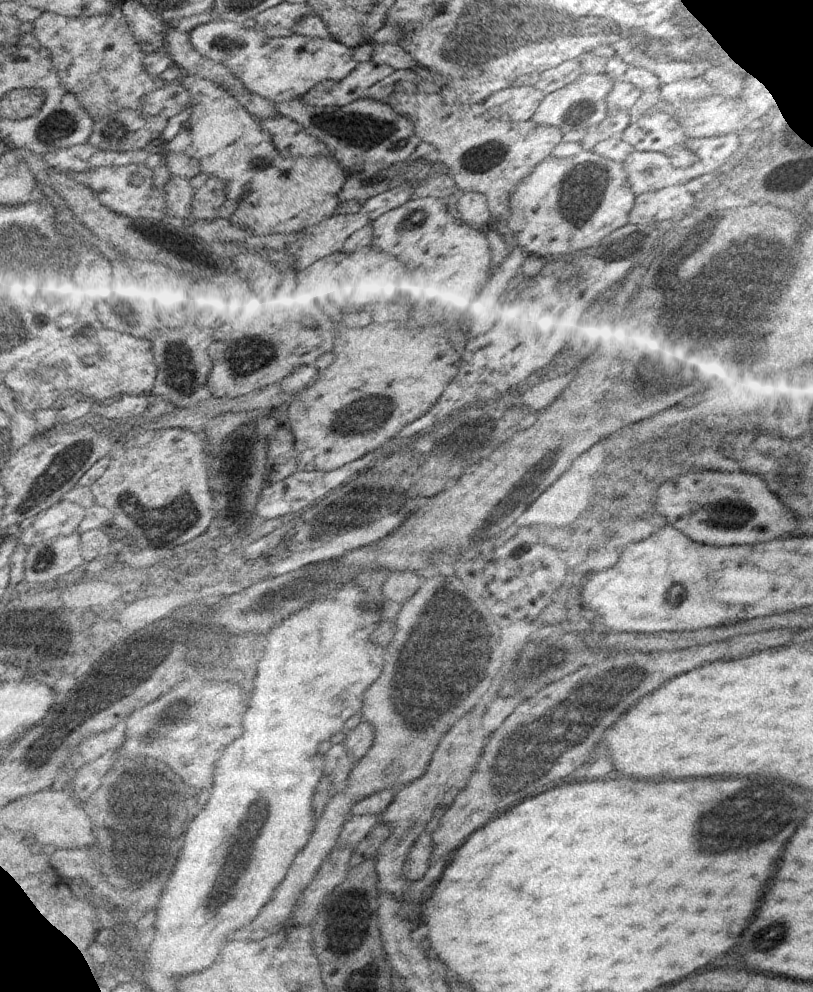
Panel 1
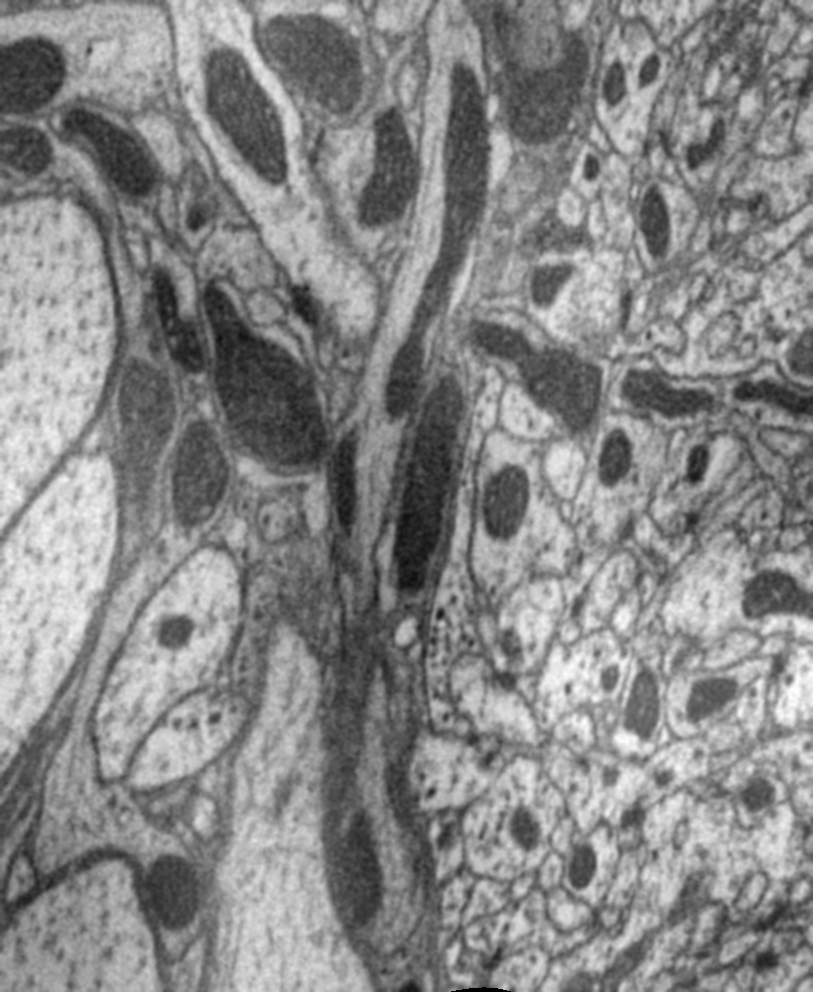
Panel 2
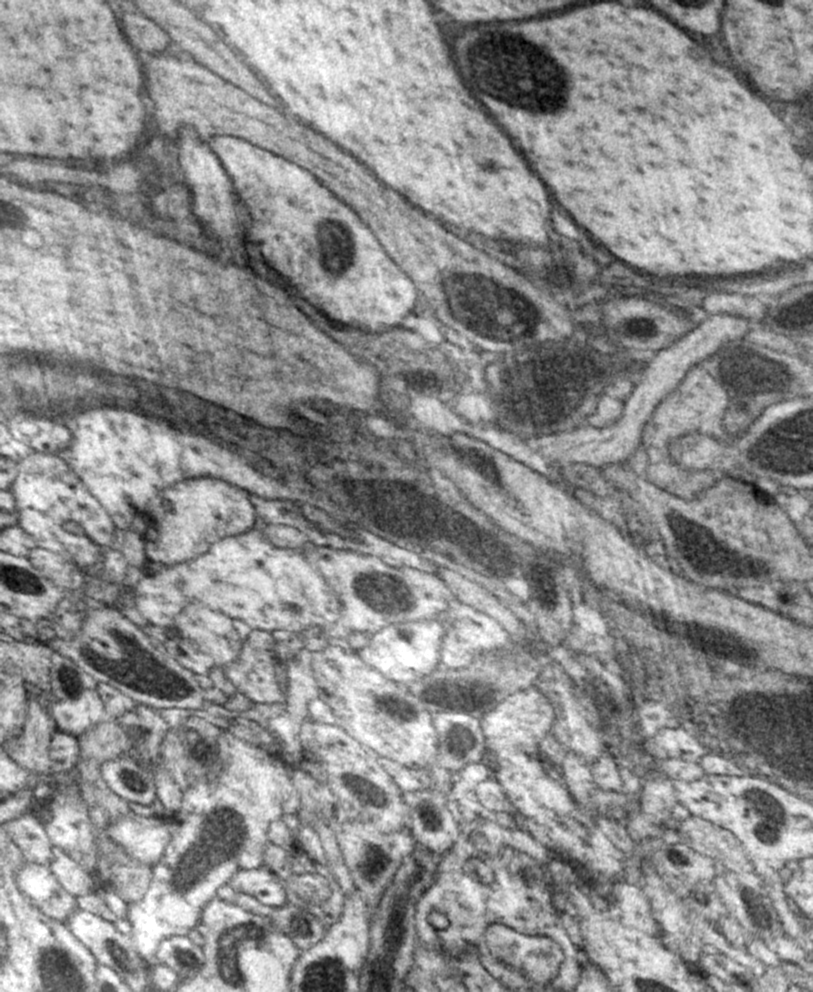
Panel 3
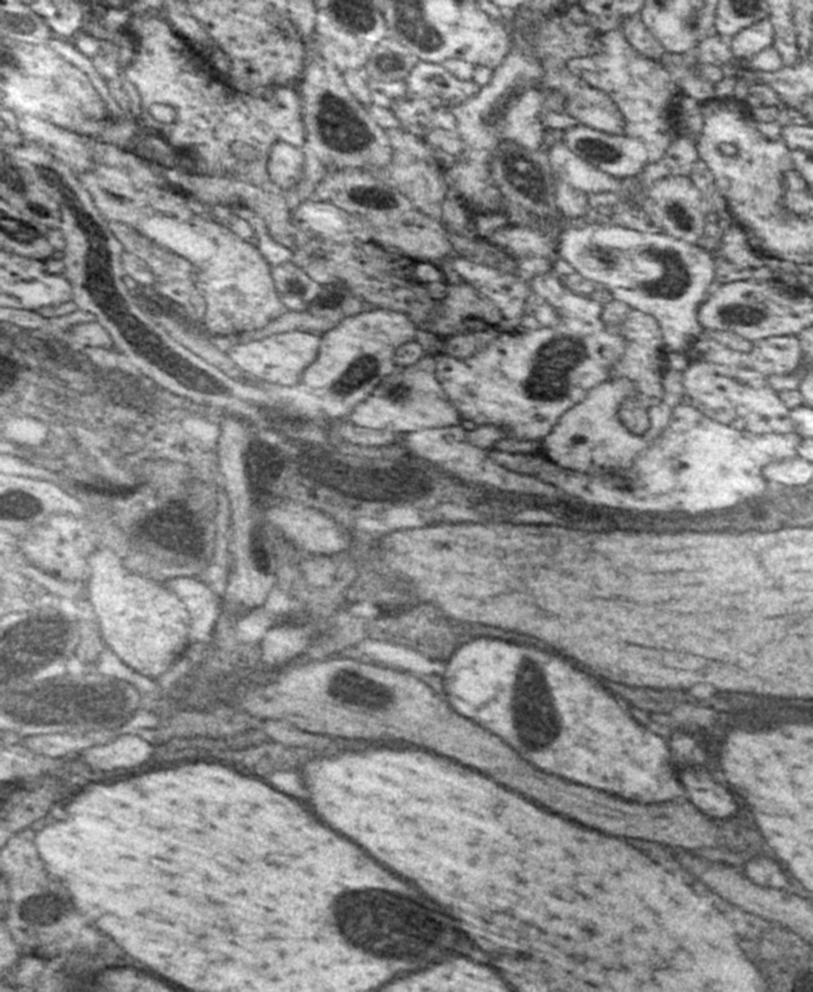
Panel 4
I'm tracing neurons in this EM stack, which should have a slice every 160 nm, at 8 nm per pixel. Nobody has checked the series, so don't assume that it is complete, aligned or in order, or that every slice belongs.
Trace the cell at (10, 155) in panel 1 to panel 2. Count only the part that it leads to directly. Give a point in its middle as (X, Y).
(770, 402)

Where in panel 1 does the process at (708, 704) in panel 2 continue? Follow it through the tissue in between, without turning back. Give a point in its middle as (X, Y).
(364, 135)

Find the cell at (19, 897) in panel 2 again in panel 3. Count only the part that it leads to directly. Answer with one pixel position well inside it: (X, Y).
(143, 33)

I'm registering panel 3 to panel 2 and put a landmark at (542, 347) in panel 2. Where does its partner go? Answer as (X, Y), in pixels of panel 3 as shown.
(517, 664)

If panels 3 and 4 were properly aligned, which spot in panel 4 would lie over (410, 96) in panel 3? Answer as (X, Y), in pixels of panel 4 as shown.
(506, 883)

